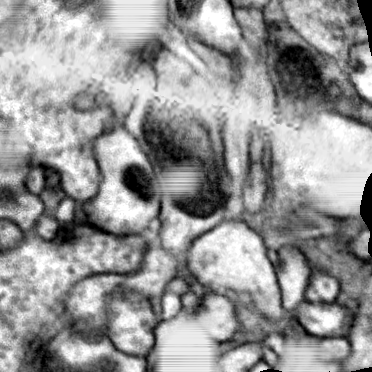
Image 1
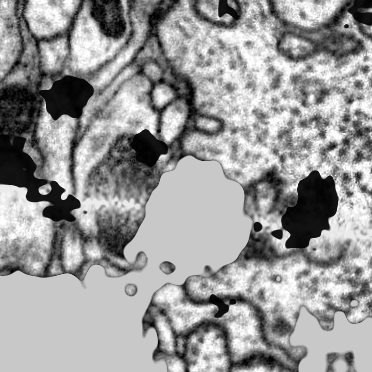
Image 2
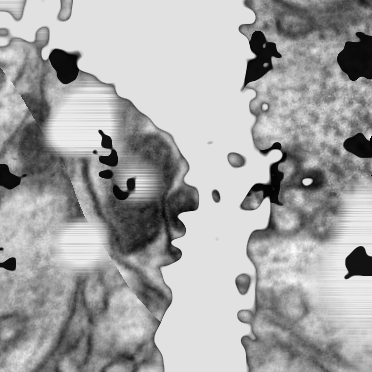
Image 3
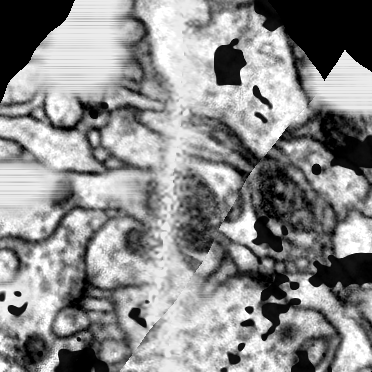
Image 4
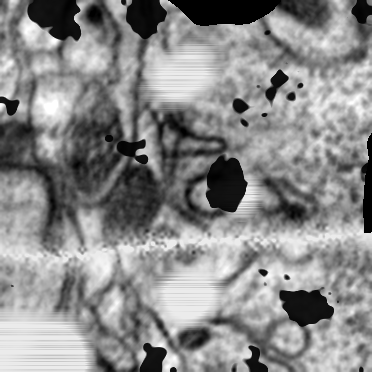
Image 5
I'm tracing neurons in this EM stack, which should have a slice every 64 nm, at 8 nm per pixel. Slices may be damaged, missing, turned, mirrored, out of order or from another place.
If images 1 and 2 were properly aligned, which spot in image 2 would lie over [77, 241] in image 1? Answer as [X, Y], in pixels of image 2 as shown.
[251, 263]

